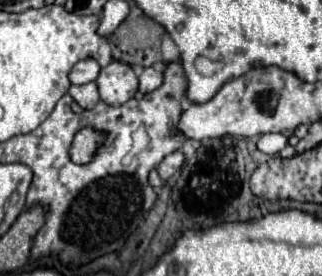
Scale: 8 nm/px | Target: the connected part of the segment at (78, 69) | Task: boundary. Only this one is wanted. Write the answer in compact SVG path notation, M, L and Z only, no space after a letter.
M83 59L79 61L73 69L71 69L71 75L69 75L69 81L73 85L83 85L83 83L89 83L89 81L95 81L97 75L99 75L99 63L95 59Z

